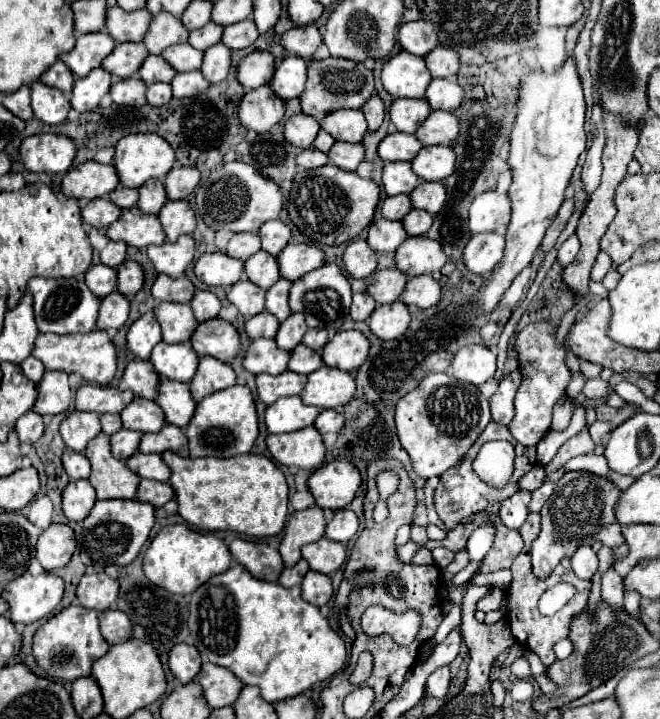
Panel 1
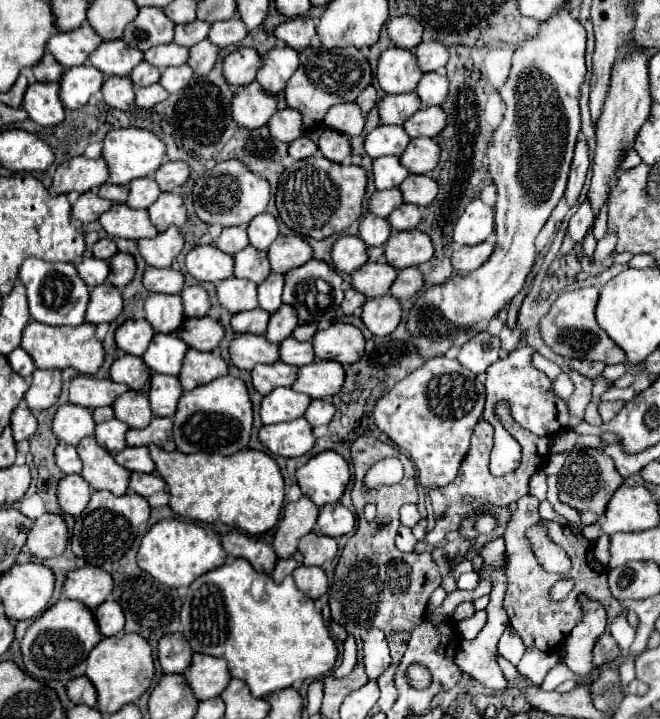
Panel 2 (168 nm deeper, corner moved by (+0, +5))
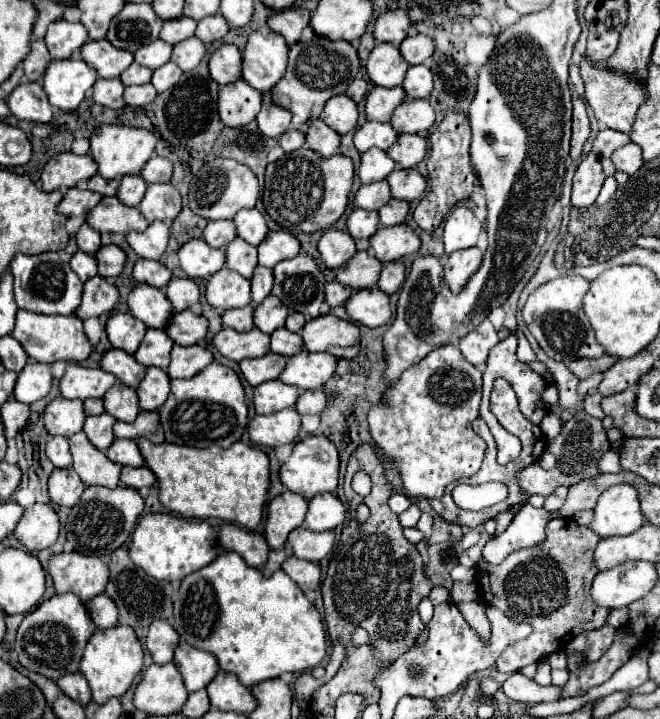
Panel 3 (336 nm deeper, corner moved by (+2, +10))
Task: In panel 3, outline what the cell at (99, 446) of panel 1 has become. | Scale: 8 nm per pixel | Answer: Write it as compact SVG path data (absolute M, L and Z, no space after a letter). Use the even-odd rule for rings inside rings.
M83 431L69 437L69 445L73 455L73 469L85 485L103 485L111 489L119 485L121 465L109 461L103 451L95 449Z

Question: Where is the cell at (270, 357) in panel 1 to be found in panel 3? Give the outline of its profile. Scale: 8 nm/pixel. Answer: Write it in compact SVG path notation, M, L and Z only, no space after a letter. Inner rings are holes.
M223 327L211 343L223 357L231 361L241 361L245 357L263 357L269 351L269 335L261 333L259 329L239 333L235 329Z

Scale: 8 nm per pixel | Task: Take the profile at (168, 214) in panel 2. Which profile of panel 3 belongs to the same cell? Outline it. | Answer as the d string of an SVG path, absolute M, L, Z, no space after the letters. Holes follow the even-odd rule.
M171 183L147 185L139 211L145 215L149 223L153 223L155 219L171 223L181 211L181 195Z

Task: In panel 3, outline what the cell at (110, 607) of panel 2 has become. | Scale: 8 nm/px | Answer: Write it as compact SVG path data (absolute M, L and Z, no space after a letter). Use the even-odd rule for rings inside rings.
M105 593L95 597L93 601L87 601L85 607L87 607L93 623L97 625L97 629L109 629L109 627L113 627L117 623L119 611L117 611L115 603Z

